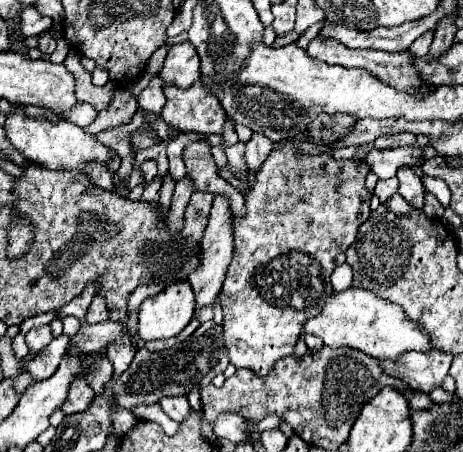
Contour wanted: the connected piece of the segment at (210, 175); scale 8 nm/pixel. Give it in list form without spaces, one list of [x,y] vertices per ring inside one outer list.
[[[206,140],[192,142],[184,148],[182,152],[184,164],[188,170],[188,176],[192,178],[194,190],[200,192],[210,192],[210,194],[220,194],[226,196],[232,207],[232,213],[235,218],[245,216],[244,196],[237,188],[234,188],[226,180],[220,178],[218,168],[214,164],[214,158],[210,154],[210,144]]]

